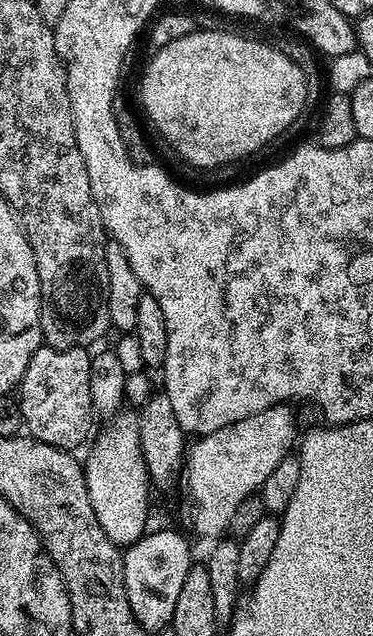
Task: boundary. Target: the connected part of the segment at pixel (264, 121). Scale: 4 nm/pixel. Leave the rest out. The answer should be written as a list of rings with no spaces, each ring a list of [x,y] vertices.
[[[197,29],[186,37],[178,37],[178,41],[170,41],[170,45],[159,48],[155,52],[156,56],[148,63],[148,68],[144,71],[144,76],[140,79],[140,103],[144,106],[144,111],[148,114],[150,122],[156,126],[156,131],[189,163],[192,167],[204,167],[211,169],[220,167],[224,163],[234,163],[243,161],[249,155],[255,155],[261,151],[267,143],[274,141],[290,125],[292,121],[302,111],[309,106],[310,100],[307,97],[306,77],[302,71],[285,53],[279,51],[276,45],[266,43],[263,38],[258,40],[246,40],[243,37],[235,36],[234,33],[222,32],[219,29],[204,31]]]

